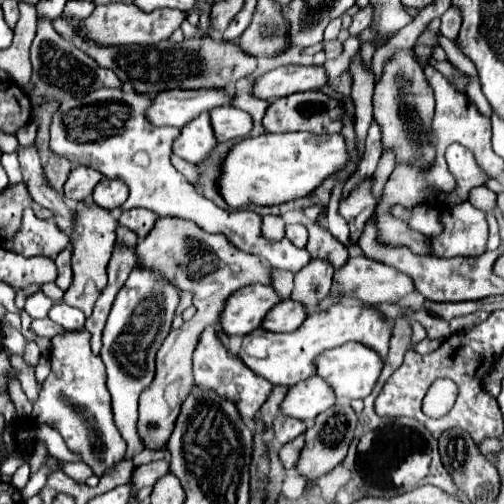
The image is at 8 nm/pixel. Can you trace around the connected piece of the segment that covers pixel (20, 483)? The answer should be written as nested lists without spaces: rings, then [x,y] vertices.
[[[24,463],[22,469],[18,469],[18,471],[14,473],[14,477],[12,477],[12,485],[20,491],[20,489],[28,483],[28,479],[30,479],[30,465]]]

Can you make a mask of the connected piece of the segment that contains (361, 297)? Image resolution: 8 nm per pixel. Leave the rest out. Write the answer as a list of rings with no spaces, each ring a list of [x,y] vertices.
[[[350,257],[348,263],[334,273],[334,283],[332,283],[332,291],[330,295],[338,295],[344,293],[346,297],[354,297],[366,305],[398,305],[402,301],[402,297],[406,297],[408,293],[414,293],[414,281],[410,279],[410,275],[388,267],[386,263],[378,263],[374,259],[368,257]]]

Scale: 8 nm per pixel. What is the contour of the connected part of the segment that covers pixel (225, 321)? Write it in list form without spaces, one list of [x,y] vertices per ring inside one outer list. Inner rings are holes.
[[[248,285],[234,291],[220,311],[220,327],[222,331],[232,335],[248,335],[258,329],[262,317],[270,307],[278,303],[278,295],[272,287],[266,285]]]

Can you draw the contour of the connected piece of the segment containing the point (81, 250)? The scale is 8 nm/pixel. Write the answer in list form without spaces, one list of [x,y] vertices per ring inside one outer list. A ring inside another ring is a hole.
[[[78,203],[78,213],[76,213],[76,237],[72,239],[72,245],[76,245],[76,255],[72,257],[72,285],[66,289],[62,301],[70,307],[82,309],[86,317],[90,317],[96,299],[100,297],[102,289],[106,287],[106,267],[110,261],[110,255],[114,251],[116,243],[116,227],[118,221],[108,213],[102,211],[102,207],[92,205],[90,209],[84,207],[84,203]]]

